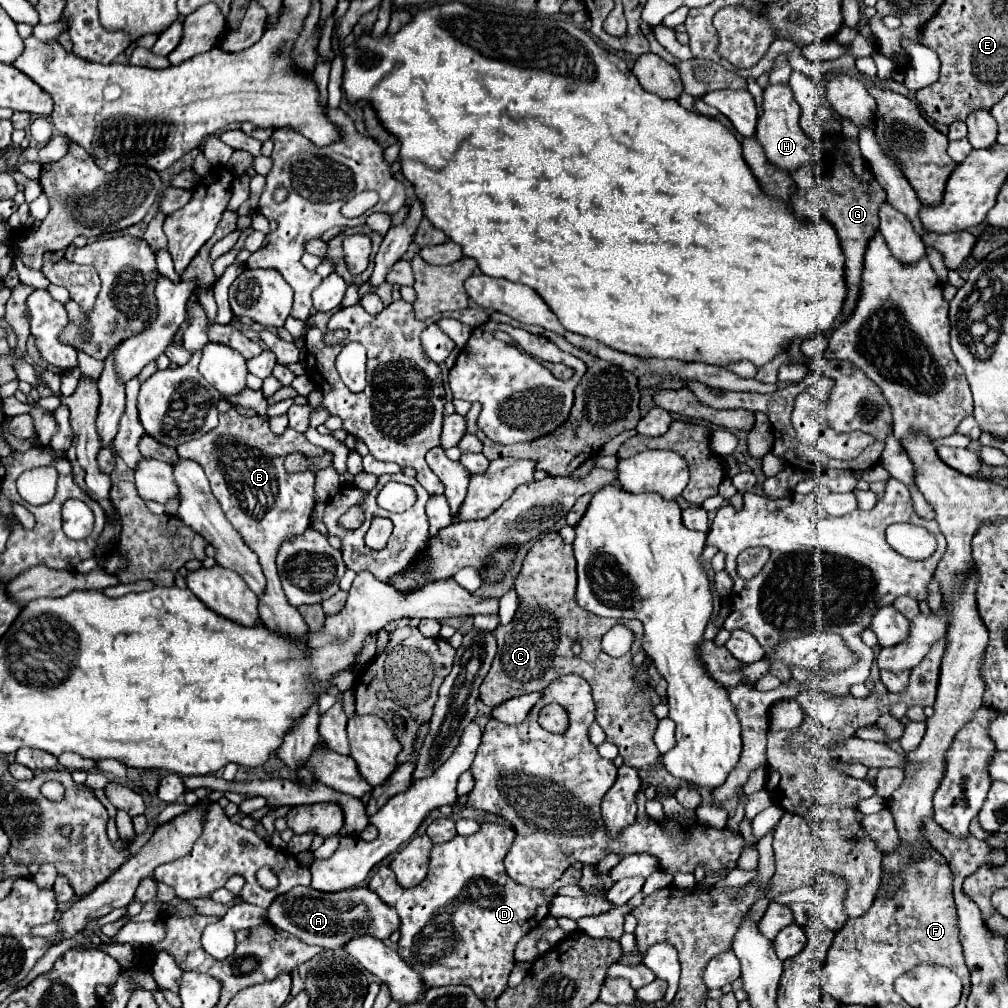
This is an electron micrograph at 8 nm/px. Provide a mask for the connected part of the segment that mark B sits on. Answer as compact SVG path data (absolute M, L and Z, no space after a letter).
M230 408L228 412L220 414L220 422L212 432L190 440L176 450L182 458L202 464L212 492L224 510L224 516L260 558L266 576L264 596L258 604L260 620L270 628L280 630L282 634L286 632L286 636L304 636L308 626L302 620L298 608L290 606L282 592L276 570L276 552L286 538L302 534L310 526L310 516L316 504L314 472L308 470L300 474L288 474L284 470L284 458L290 452L322 456L324 448L310 444L304 434L292 428L288 428L284 436L274 436L268 422L264 422L260 416L244 418Z

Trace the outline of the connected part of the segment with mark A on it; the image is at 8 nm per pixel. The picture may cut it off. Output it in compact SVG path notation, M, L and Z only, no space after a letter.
M296 886L272 902L268 908L268 918L274 926L298 936L306 944L316 944L326 950L340 950L348 940L352 940L352 936L370 934L378 940L386 940L392 936L392 932L400 930L400 916L396 910L386 906L368 888L322 894L306 886Z

